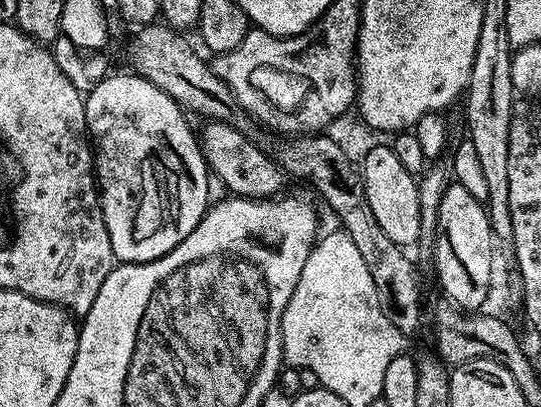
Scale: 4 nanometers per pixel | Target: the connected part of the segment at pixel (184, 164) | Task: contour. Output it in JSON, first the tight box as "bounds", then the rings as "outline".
{"bounds":[84,73,212,263],"outline":[[[133,73],[114,74],[107,74],[106,78],[101,79],[84,99],[86,129],[92,140],[93,154],[96,156],[96,186],[100,192],[102,216],[104,217],[104,225],[108,229],[108,237],[112,241],[112,253],[115,260],[118,263],[150,263],[153,259],[164,257],[172,249],[176,249],[176,245],[180,245],[180,241],[184,241],[184,237],[188,237],[188,233],[192,233],[192,229],[196,229],[196,225],[206,214],[208,204],[211,202],[210,183],[212,184],[212,179],[208,174],[206,157],[202,154],[199,136],[193,130],[174,131],[174,109],[178,104],[172,101],[172,97],[168,97],[168,93],[156,89],[156,85],[152,85],[146,79],[141,79],[140,76]]]}

